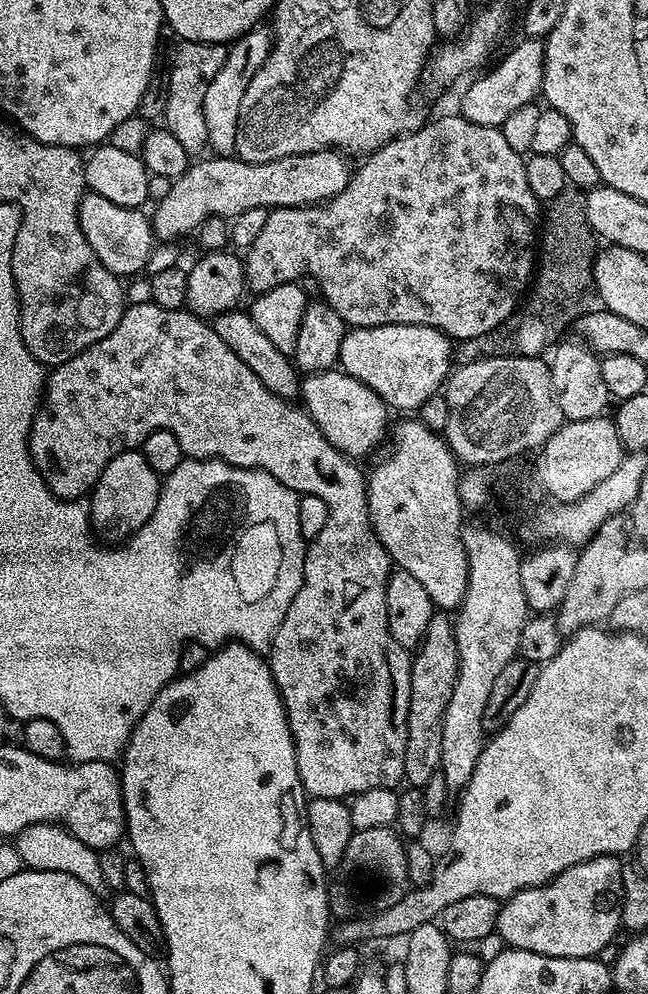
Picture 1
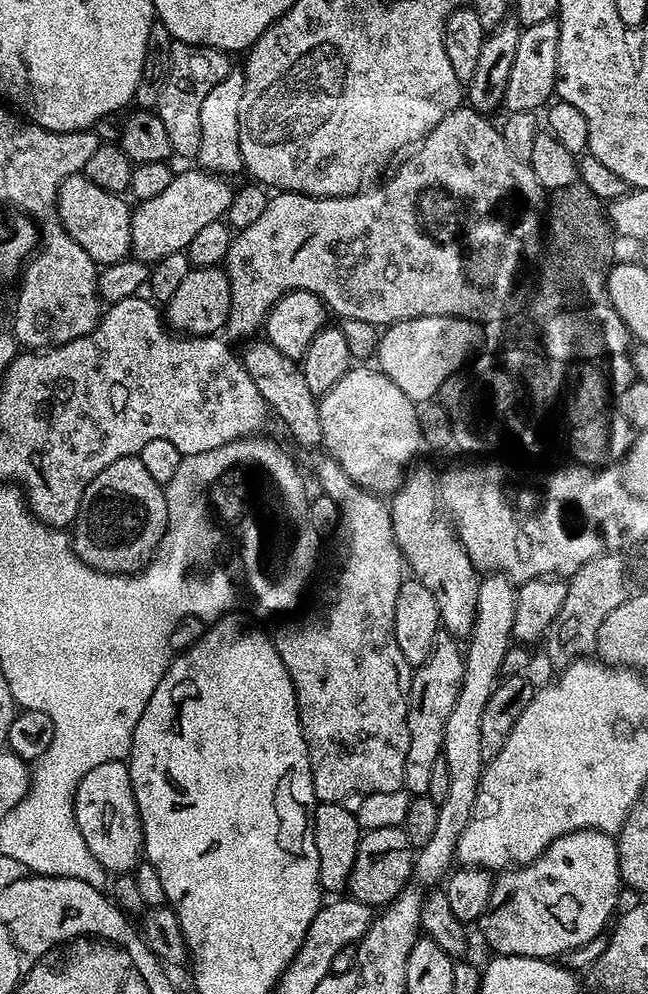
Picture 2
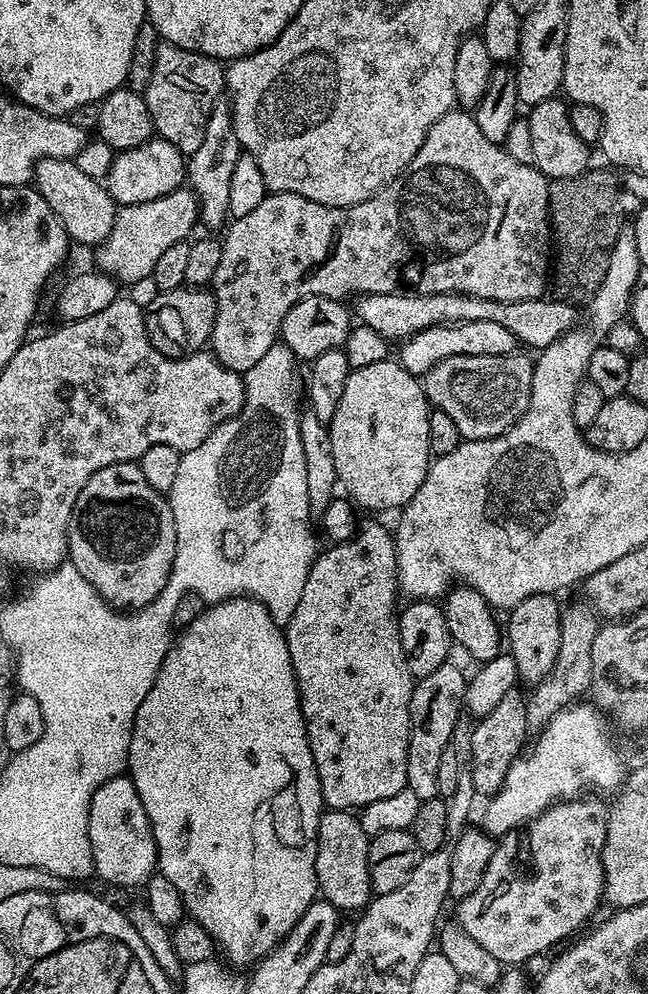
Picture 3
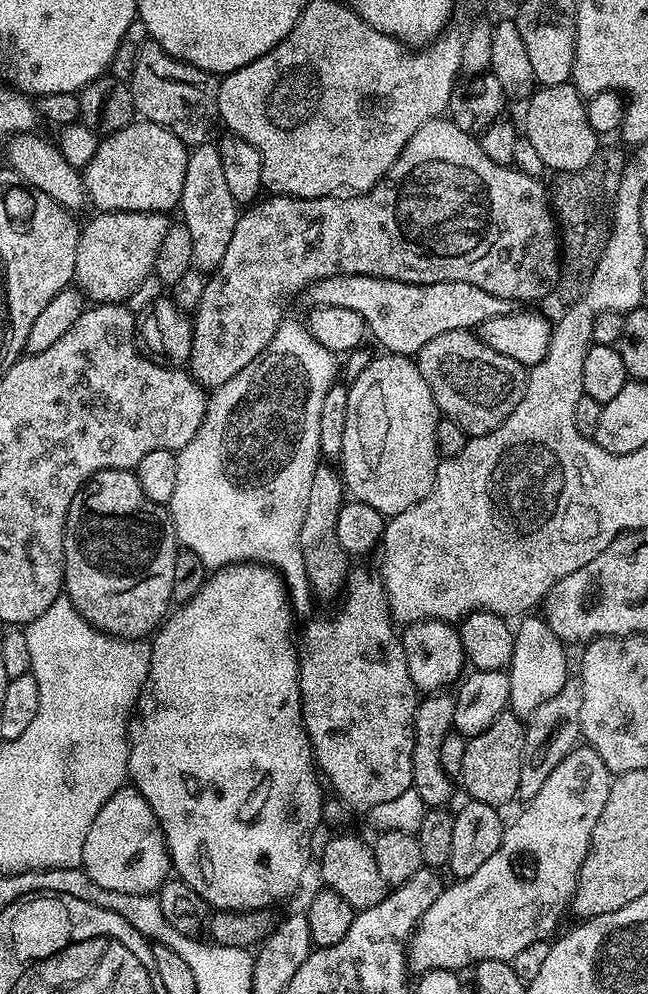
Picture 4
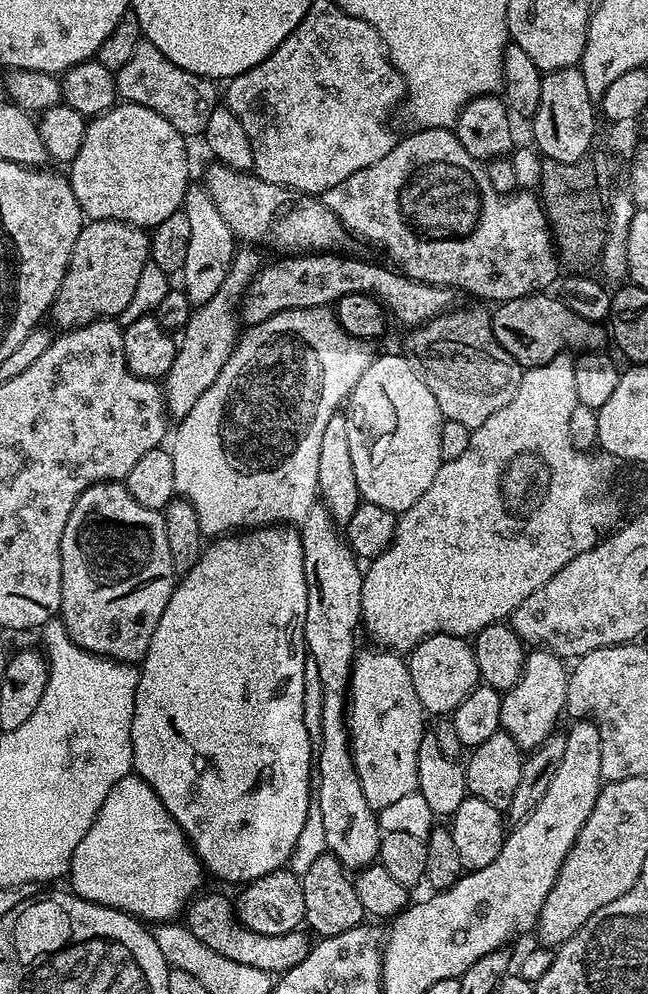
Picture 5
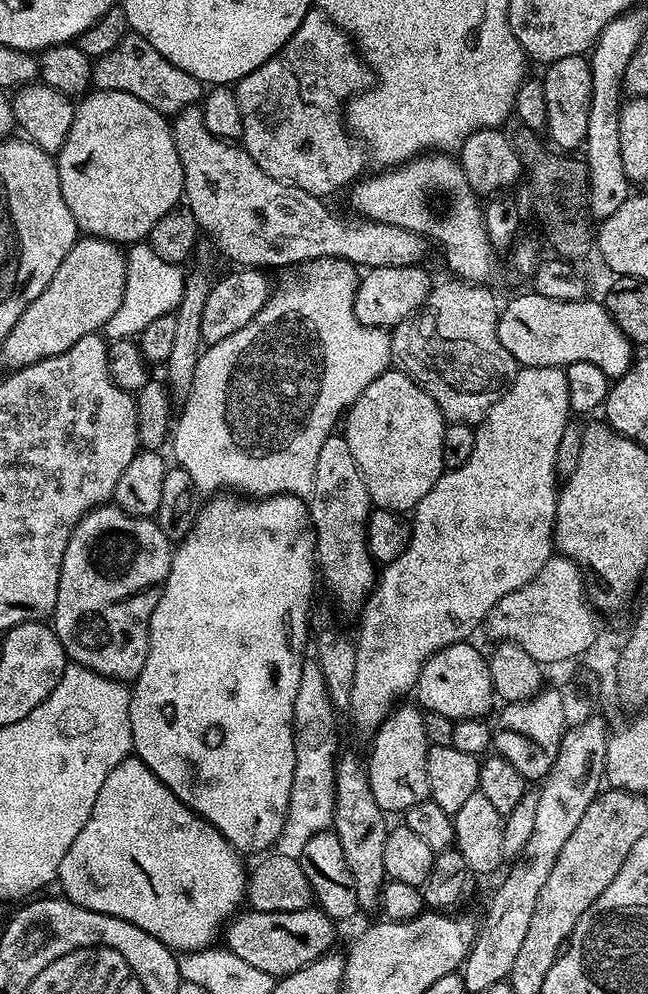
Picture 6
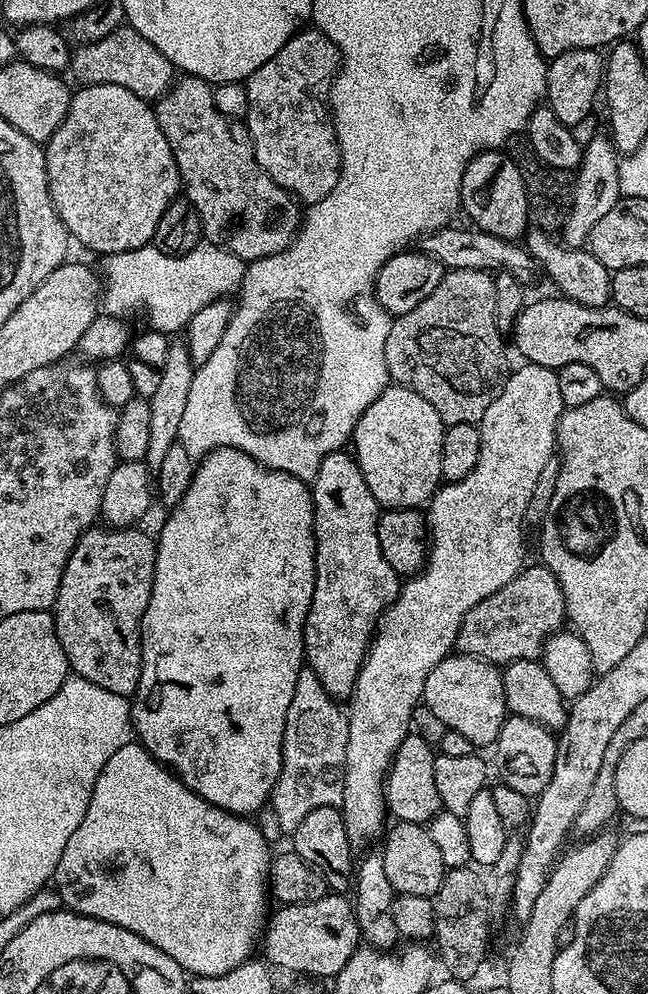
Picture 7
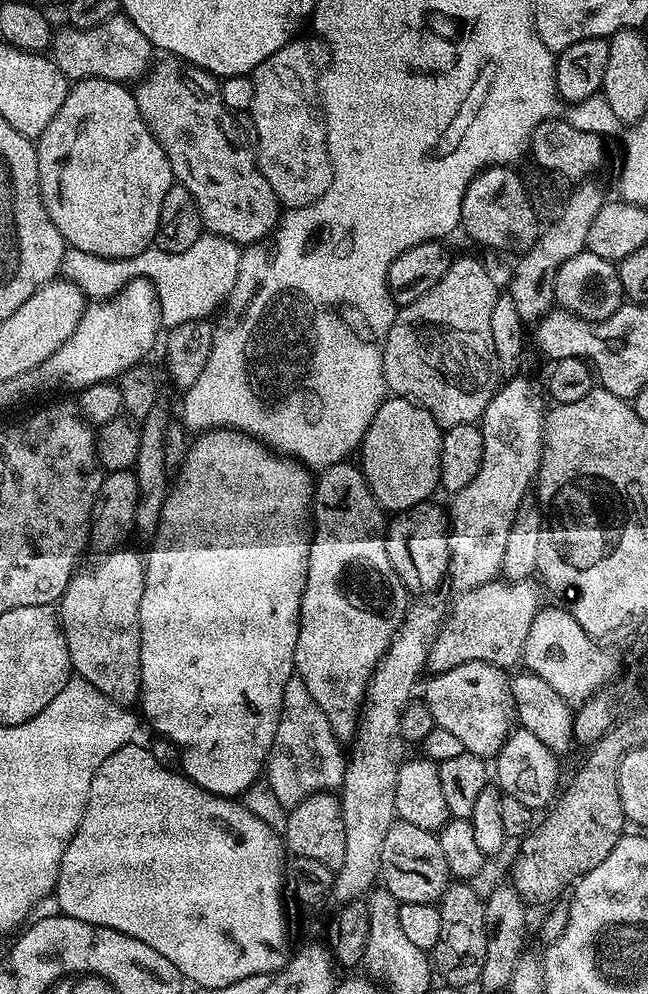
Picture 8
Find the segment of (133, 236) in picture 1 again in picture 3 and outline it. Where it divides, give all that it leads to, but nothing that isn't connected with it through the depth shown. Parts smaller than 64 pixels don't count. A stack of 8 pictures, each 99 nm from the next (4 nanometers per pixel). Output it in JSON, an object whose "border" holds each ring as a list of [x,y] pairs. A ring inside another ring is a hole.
{"border":[[[75,159],[39,160],[34,173],[34,188],[42,194],[42,198],[46,198],[50,210],[54,210],[62,222],[69,241],[76,243],[77,240],[80,244],[98,246],[110,234],[118,205],[101,181],[89,178],[87,174],[82,174],[82,170],[78,170]]]}

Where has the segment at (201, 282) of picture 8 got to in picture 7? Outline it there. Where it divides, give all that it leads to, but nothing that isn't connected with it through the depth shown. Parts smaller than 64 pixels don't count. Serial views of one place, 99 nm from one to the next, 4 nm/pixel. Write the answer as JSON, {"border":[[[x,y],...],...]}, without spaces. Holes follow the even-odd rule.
{"border":[[[201,242],[181,256],[162,254],[155,246],[126,250],[125,252],[110,252],[103,257],[98,265],[99,275],[102,277],[102,308],[109,316],[129,318],[135,312],[144,312],[151,327],[157,332],[165,334],[179,333],[202,310],[202,306],[210,306],[210,302],[231,297],[239,289],[244,277],[245,261],[242,261],[228,248],[211,242]]]}

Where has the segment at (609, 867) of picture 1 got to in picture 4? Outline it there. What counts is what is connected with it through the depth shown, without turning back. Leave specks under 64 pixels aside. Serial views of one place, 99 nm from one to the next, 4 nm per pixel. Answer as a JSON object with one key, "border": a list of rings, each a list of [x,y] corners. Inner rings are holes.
{"border":[[[578,746],[570,754],[566,754],[566,758],[562,758],[562,762],[558,762],[558,766],[554,766],[550,778],[546,778],[546,782],[542,782],[542,790],[538,790],[538,794],[534,794],[534,798],[523,805],[524,813],[513,824],[509,823],[505,827],[502,842],[498,846],[498,850],[494,850],[494,854],[490,854],[490,859],[475,874],[470,874],[470,878],[465,880],[453,879],[452,884],[449,883],[438,894],[438,898],[430,906],[430,910],[426,910],[426,914],[422,916],[414,930],[412,940],[408,943],[409,969],[416,974],[438,970],[439,968],[456,972],[461,970],[460,968],[466,967],[467,964],[468,967],[475,966],[479,960],[507,960],[512,962],[515,961],[515,956],[522,955],[531,944],[536,944],[539,940],[544,939],[547,941],[553,935],[551,932],[559,926],[564,912],[566,916],[569,911],[572,895],[576,893],[578,886],[582,864],[586,862],[586,854],[590,850],[590,838],[594,834],[594,826],[598,826],[598,818],[602,815],[602,806],[606,806],[606,798],[610,798],[610,786],[613,779],[613,773],[609,772],[606,762],[602,762],[602,758],[598,758],[598,754],[593,748]]]}

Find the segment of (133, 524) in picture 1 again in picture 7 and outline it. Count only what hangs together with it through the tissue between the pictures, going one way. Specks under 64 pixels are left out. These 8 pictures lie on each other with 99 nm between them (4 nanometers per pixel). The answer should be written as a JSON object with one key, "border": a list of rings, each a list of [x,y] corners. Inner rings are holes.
{"border":[[[93,526],[83,532],[66,562],[54,605],[58,642],[62,642],[69,669],[86,683],[102,686],[103,691],[110,690],[125,698],[135,697],[140,684],[140,622],[152,593],[156,569],[156,540],[142,529]]]}

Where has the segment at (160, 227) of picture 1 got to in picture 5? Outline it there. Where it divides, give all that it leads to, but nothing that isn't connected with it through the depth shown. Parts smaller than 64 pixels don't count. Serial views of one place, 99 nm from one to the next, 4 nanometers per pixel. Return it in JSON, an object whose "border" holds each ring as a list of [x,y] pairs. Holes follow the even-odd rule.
{"border":[[[88,220],[80,229],[78,238],[74,242],[74,250],[70,254],[70,262],[66,274],[62,278],[62,286],[58,294],[52,299],[50,320],[57,329],[67,330],[80,328],[95,320],[119,318],[130,306],[130,298],[134,290],[138,290],[138,278],[142,278],[142,270],[150,262],[150,236],[143,228],[135,228],[121,220]]]}

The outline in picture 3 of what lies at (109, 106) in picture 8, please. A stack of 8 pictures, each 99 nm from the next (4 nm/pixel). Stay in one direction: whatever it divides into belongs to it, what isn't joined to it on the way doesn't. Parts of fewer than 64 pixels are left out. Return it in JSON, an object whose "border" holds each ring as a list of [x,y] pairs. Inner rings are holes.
{"border":[[[151,138],[144,144],[132,149],[117,151],[112,157],[112,165],[108,171],[106,187],[117,205],[141,204],[154,202],[154,198],[162,198],[175,188],[181,187],[186,180],[186,156],[170,142],[159,138]]]}

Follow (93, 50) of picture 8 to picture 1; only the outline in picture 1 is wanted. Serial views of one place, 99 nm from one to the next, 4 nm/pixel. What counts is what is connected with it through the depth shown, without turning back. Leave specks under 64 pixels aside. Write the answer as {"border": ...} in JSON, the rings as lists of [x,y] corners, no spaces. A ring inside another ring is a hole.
{"border":[[[206,42],[177,43],[176,53],[172,56],[172,64],[168,68],[168,97],[166,110],[162,117],[163,127],[178,138],[179,144],[190,154],[205,151],[208,148],[206,134],[206,114],[202,114],[202,101],[206,99],[206,89],[210,87],[214,74],[222,70],[222,62],[226,62],[228,48],[222,44]]]}

